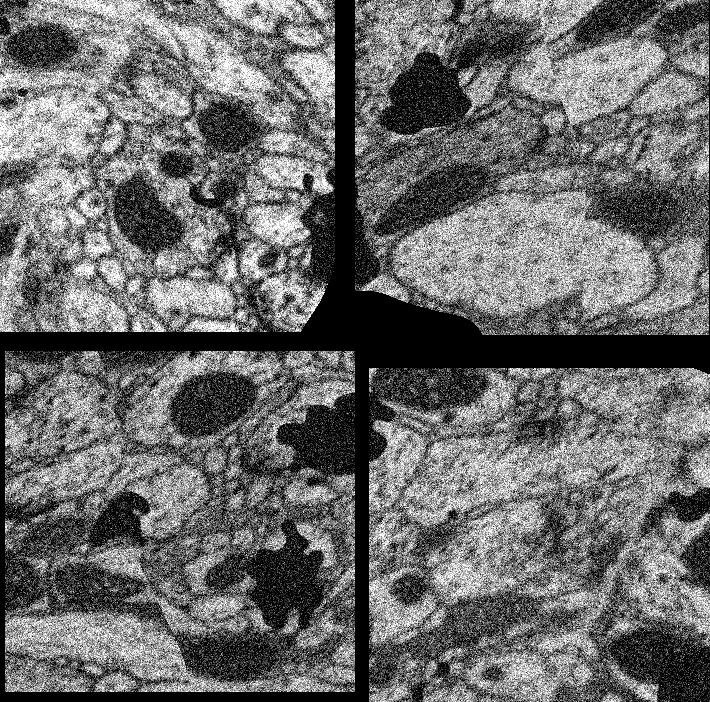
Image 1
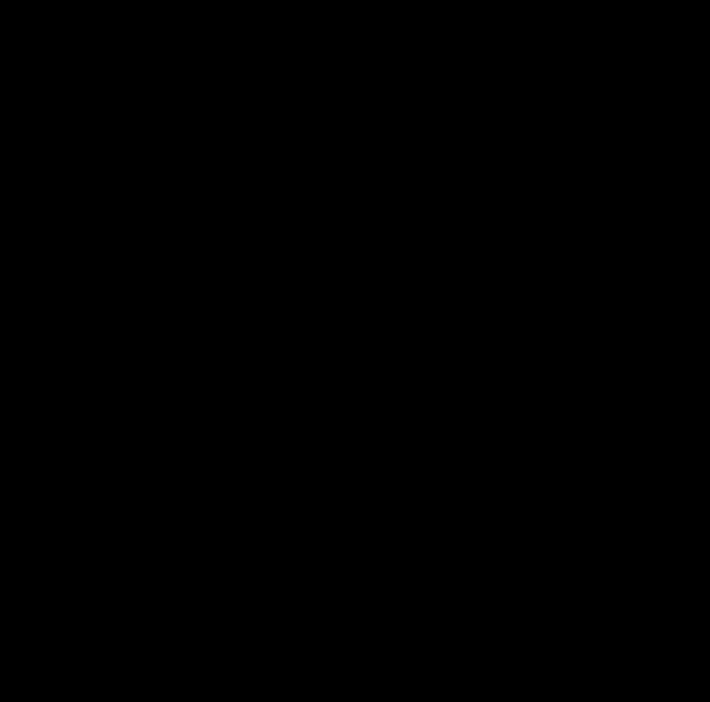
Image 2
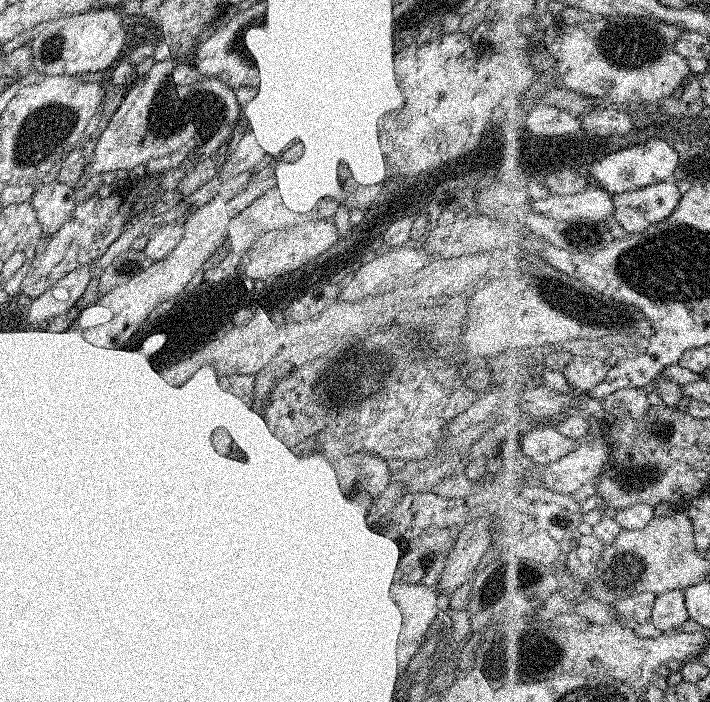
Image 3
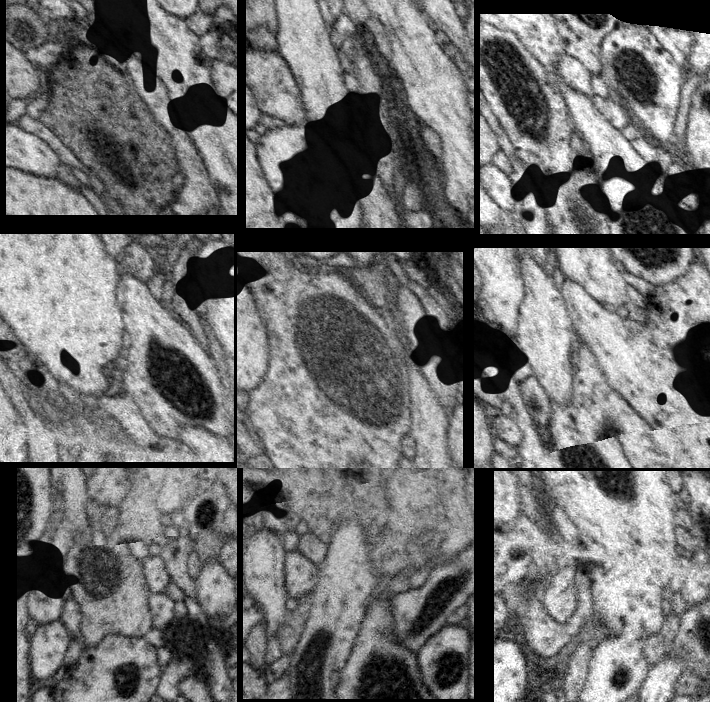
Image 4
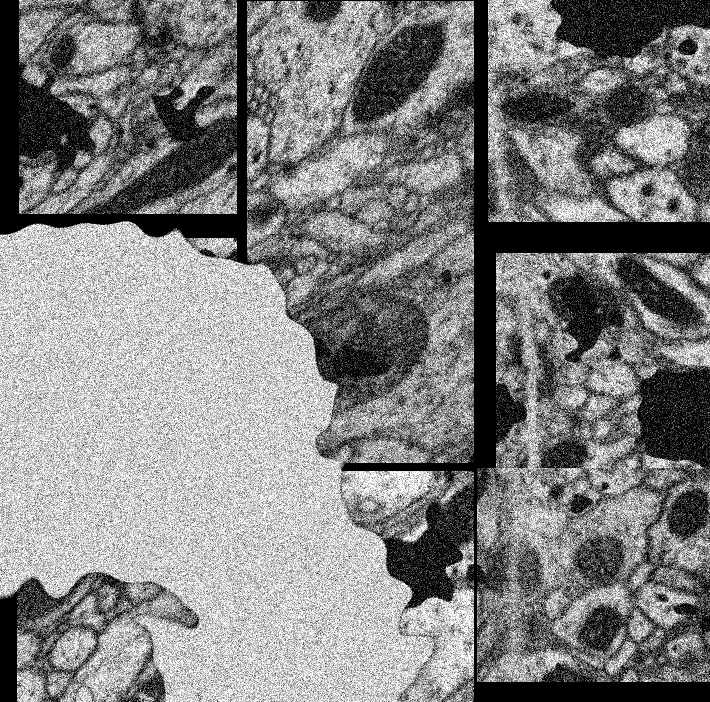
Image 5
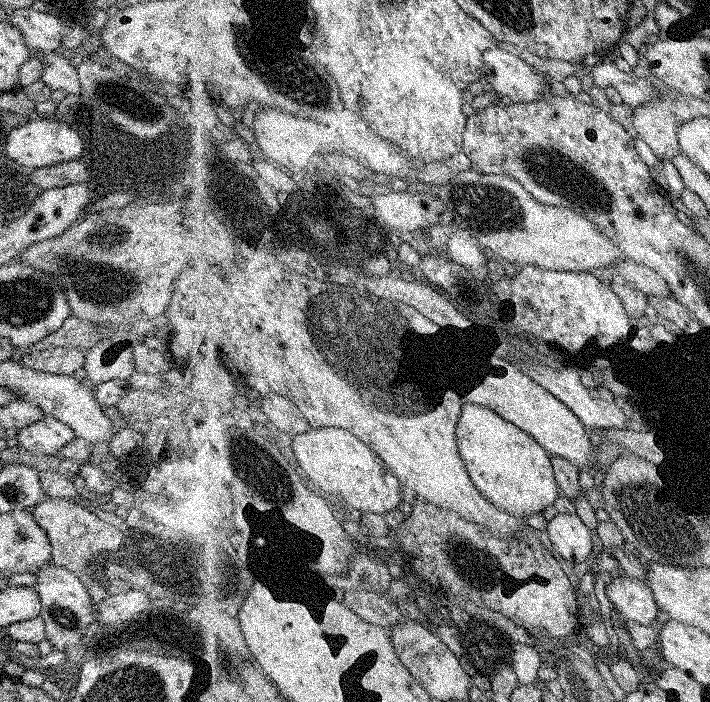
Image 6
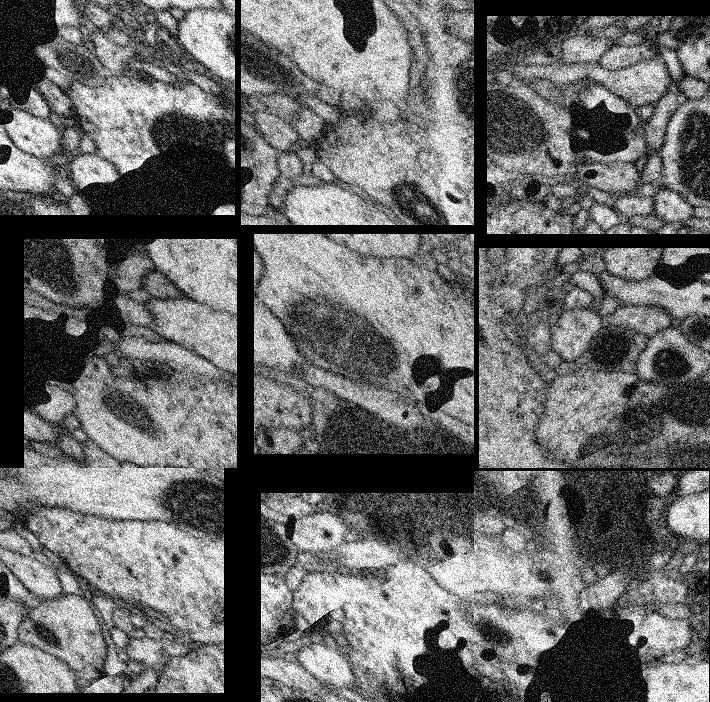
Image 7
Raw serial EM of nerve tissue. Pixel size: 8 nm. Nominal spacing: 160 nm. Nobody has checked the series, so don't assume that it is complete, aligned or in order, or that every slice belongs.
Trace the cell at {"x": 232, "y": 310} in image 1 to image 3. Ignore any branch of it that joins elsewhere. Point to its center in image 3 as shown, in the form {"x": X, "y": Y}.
{"x": 662, "y": 557}

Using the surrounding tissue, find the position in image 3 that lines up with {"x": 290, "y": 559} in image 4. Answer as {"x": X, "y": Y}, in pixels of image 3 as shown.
{"x": 574, "y": 375}

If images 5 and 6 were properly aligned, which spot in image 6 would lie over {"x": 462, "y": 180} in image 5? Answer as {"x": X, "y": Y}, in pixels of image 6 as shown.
{"x": 232, "y": 186}

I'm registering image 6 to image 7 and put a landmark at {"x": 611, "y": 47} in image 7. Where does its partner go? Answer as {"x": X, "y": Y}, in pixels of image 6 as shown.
{"x": 34, "y": 640}

